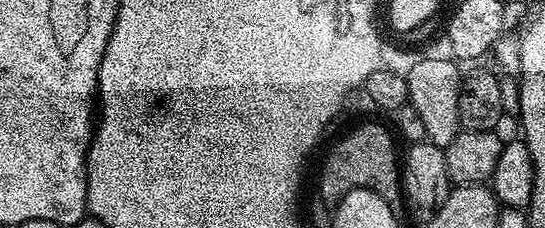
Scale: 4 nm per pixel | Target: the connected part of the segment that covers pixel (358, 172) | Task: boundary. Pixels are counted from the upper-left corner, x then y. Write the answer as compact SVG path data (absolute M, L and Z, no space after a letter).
M363 124L353 129L344 140L337 141L324 158L323 169L319 172L319 196L330 206L338 205L345 194L358 188L376 192L392 210L404 207L401 164L397 152L395 156L395 144L379 124Z

